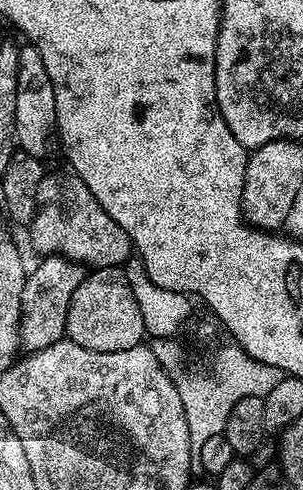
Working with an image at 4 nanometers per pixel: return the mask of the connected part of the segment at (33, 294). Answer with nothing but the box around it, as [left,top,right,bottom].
[21,255,87,352]

